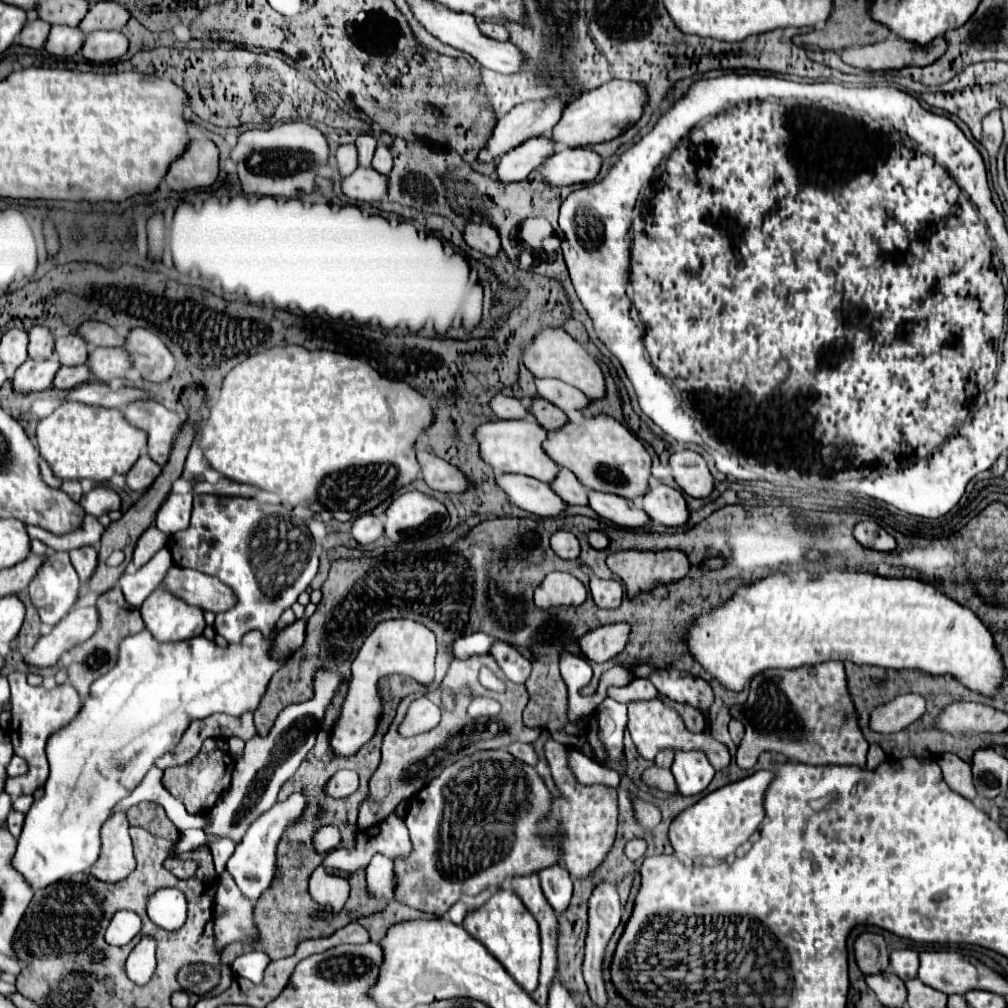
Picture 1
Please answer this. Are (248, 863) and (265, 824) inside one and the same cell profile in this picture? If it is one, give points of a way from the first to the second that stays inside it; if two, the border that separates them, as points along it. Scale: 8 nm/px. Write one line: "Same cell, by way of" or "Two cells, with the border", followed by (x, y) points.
Same cell, by way of (249, 863), (255, 844)

